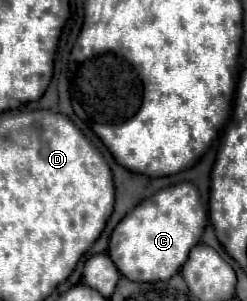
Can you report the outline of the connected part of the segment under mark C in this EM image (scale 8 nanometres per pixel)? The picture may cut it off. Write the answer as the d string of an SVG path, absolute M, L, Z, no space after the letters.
M180 183L166 187L142 201L130 211L112 231L108 255L120 273L138 283L166 281L180 271L180 265L188 259L188 253L198 245L206 225L206 207L198 189L192 183Z

